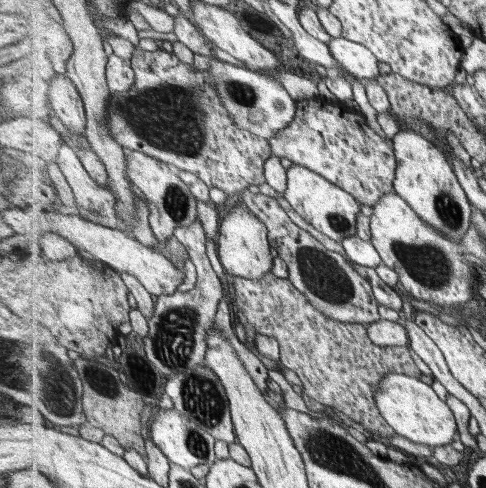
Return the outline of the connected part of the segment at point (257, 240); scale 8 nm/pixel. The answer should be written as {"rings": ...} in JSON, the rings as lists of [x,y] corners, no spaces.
{"rings":[[[234,205],[220,224],[217,253],[224,270],[232,276],[261,280],[272,272],[274,260],[271,254],[272,244],[268,239],[268,225],[250,209]]]}

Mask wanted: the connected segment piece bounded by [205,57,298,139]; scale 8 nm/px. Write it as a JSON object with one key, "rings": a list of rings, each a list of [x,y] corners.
{"rings":[[[214,57],[209,71],[214,76],[214,85],[218,88],[225,110],[234,118],[241,129],[249,129],[263,138],[275,138],[287,128],[297,114],[297,100],[285,90],[279,79],[267,73],[252,71],[247,66],[239,67]]]}

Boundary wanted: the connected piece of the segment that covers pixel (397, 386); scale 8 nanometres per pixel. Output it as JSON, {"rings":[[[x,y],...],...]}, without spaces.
{"rings":[[[396,373],[388,375],[377,389],[376,401],[396,434],[413,443],[427,445],[432,449],[451,444],[457,436],[457,419],[452,408],[437,396],[429,384],[416,377]]]}

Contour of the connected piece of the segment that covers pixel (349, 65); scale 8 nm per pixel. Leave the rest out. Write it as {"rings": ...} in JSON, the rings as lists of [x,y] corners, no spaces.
{"rings":[[[343,36],[334,38],[328,45],[332,55],[355,79],[365,82],[381,75],[380,60],[370,48]]]}

